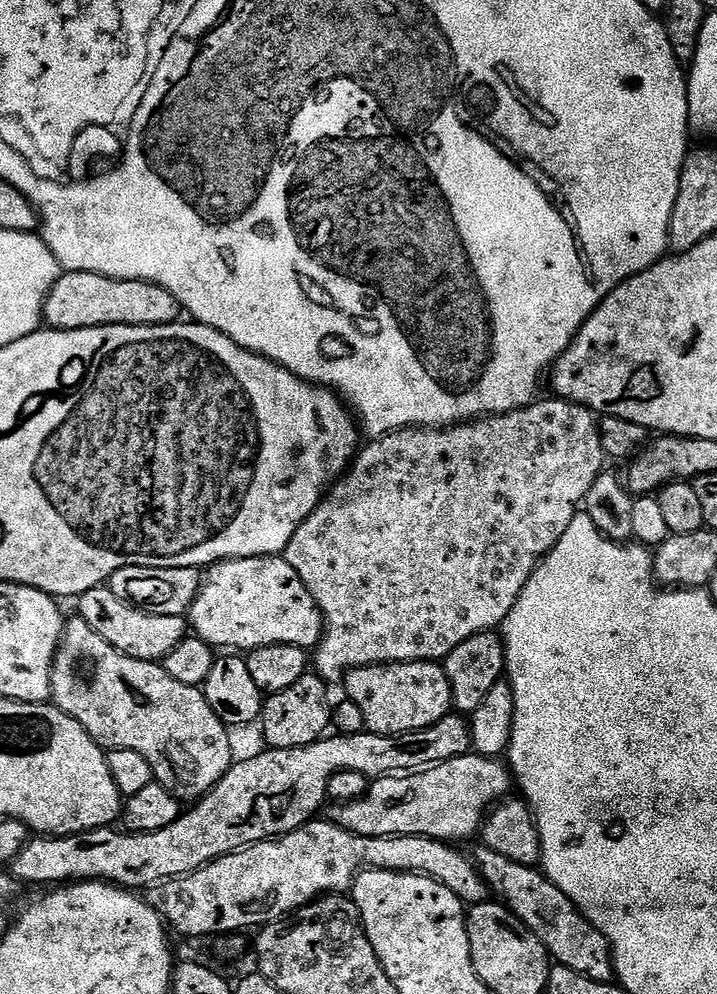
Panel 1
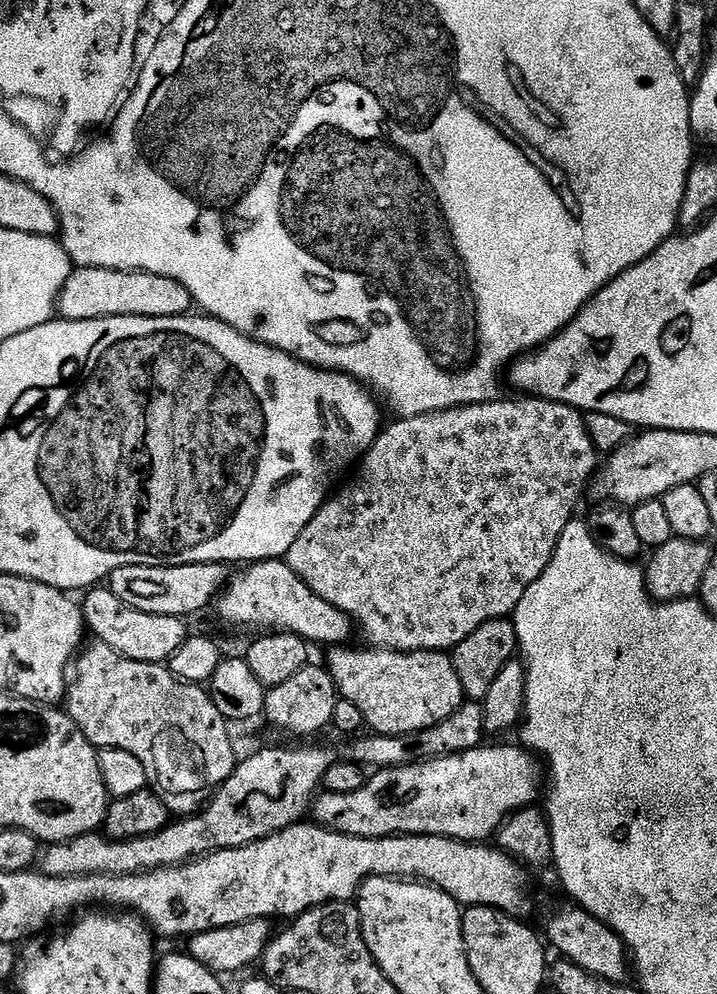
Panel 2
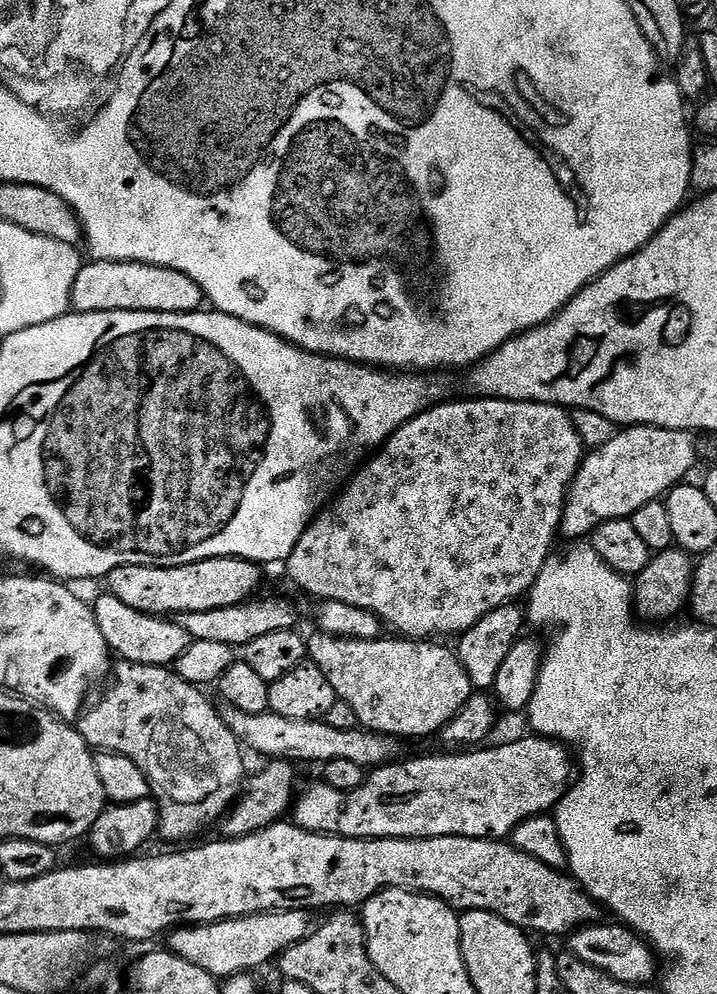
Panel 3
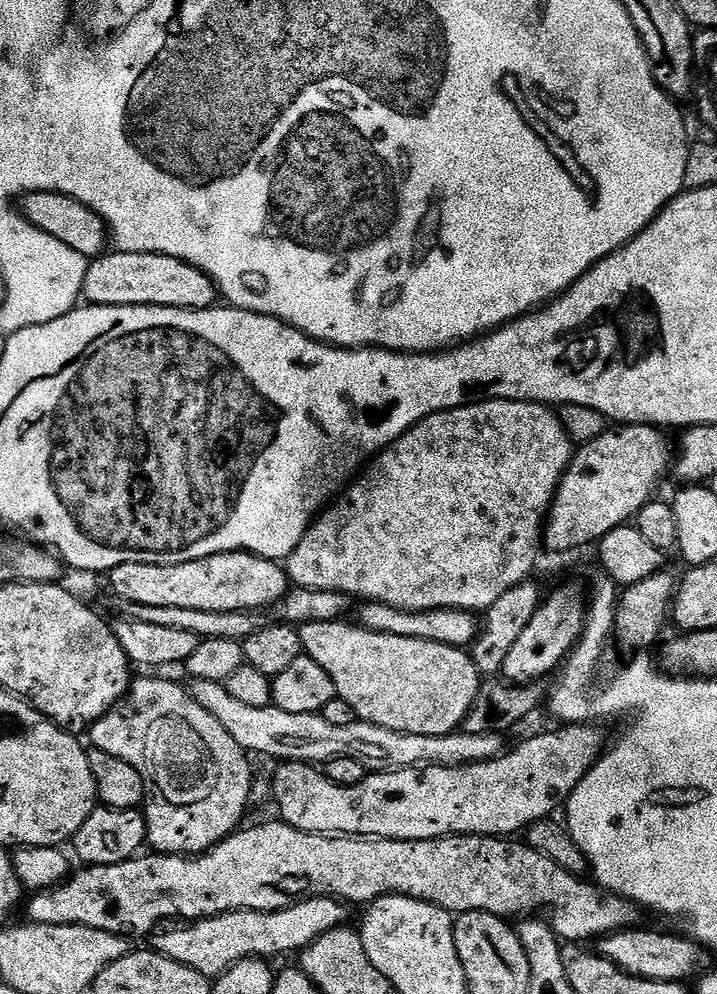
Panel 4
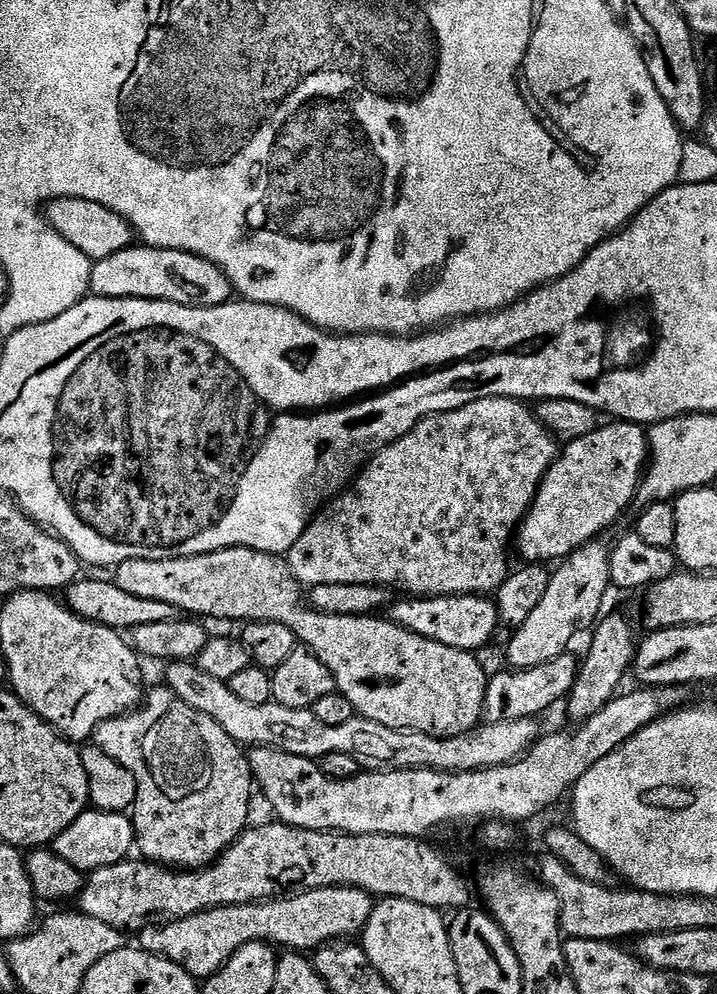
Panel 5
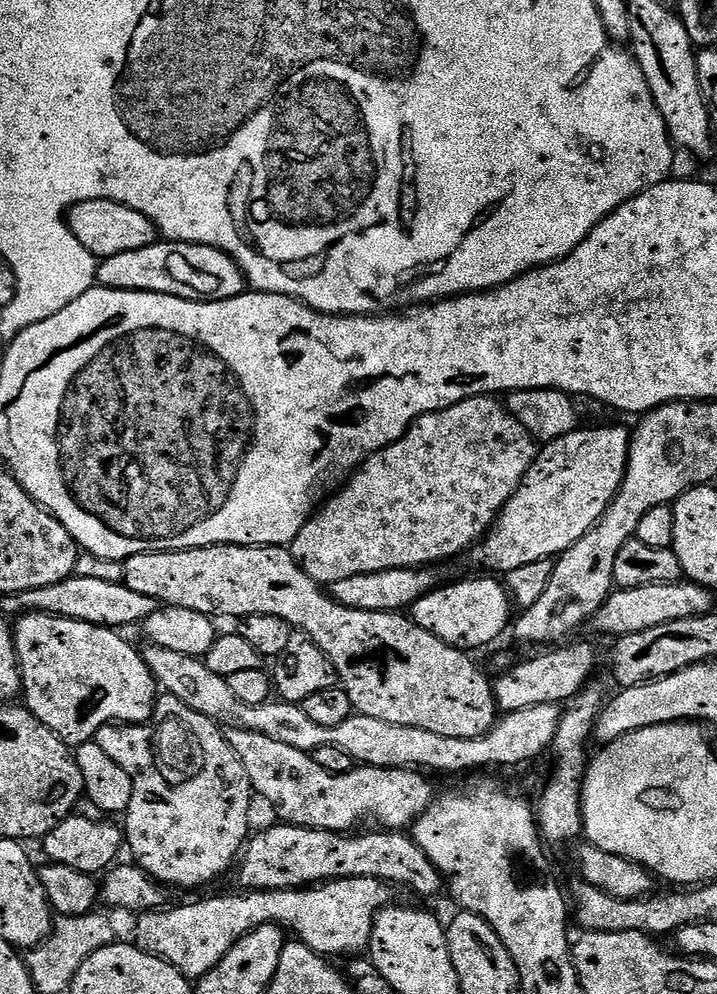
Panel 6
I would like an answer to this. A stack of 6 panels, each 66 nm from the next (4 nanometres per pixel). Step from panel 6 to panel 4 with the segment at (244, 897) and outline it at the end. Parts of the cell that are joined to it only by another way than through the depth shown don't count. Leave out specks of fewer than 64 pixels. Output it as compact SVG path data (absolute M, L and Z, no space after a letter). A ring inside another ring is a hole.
M311 896L309 900L299 900L294 906L279 908L273 912L251 912L250 910L224 912L221 916L211 916L205 920L193 920L169 927L172 928L169 932L151 937L151 940L153 939L151 947L182 966L190 966L190 970L198 970L198 974L209 978L219 978L243 960L273 958L272 956L280 956L283 952L293 952L293 954L303 952L306 946L313 944L322 934L341 927L347 921L344 920L348 916L347 910L349 911L345 901L336 900L332 896Z

